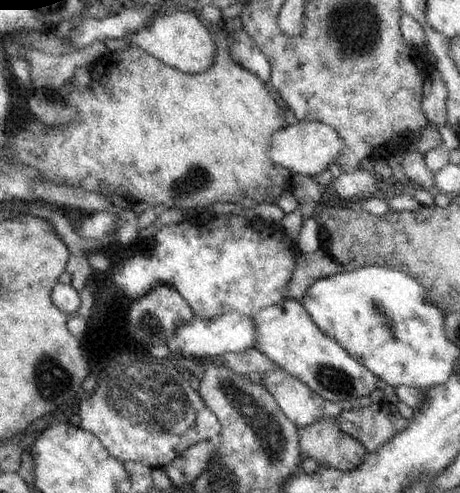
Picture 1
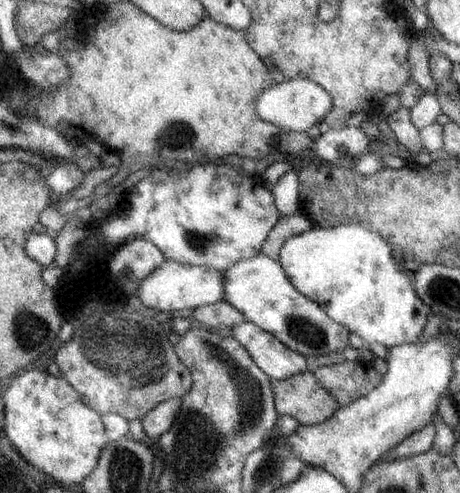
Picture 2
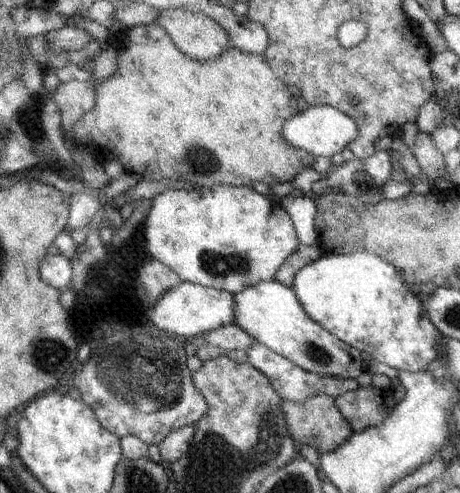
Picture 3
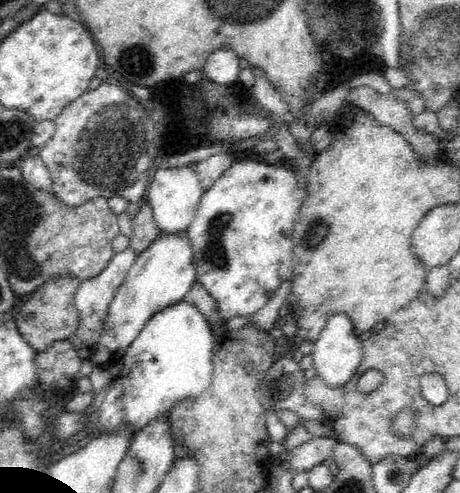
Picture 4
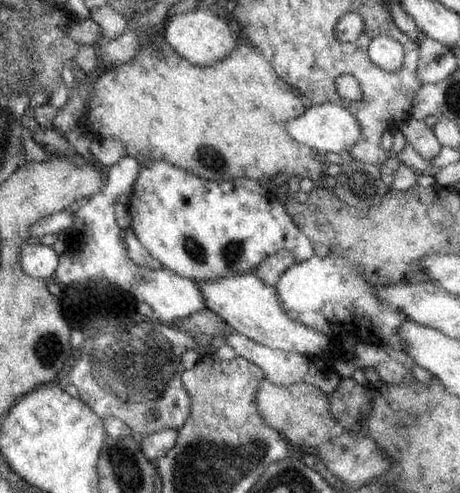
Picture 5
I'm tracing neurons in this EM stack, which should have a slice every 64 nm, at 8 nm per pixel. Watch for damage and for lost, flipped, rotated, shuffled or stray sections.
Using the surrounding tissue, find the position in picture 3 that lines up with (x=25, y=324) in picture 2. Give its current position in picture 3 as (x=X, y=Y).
(x=42, y=348)

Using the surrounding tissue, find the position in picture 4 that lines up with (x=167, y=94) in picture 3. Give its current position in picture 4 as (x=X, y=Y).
(x=387, y=197)

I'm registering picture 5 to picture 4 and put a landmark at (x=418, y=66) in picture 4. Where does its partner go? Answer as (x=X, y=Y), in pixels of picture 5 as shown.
(x=28, y=67)

